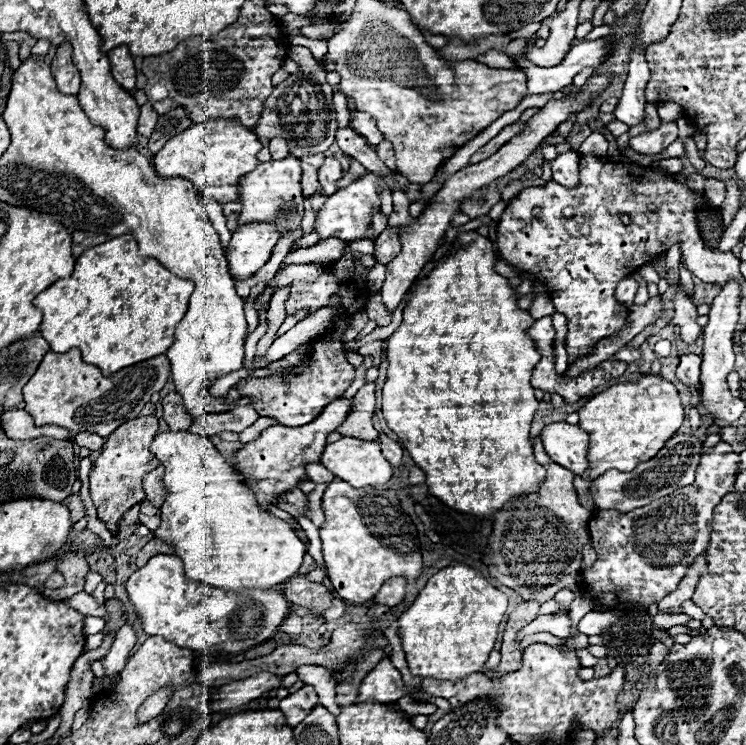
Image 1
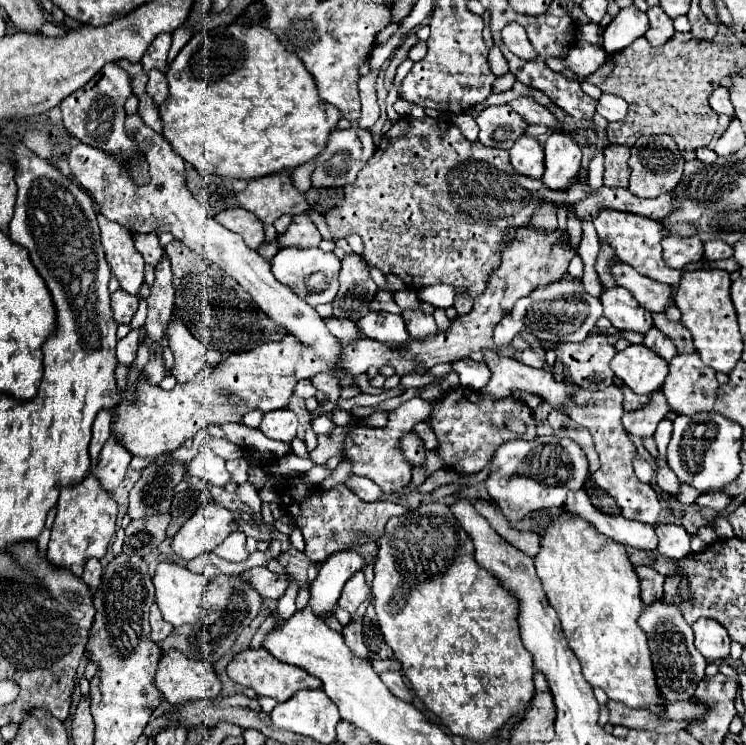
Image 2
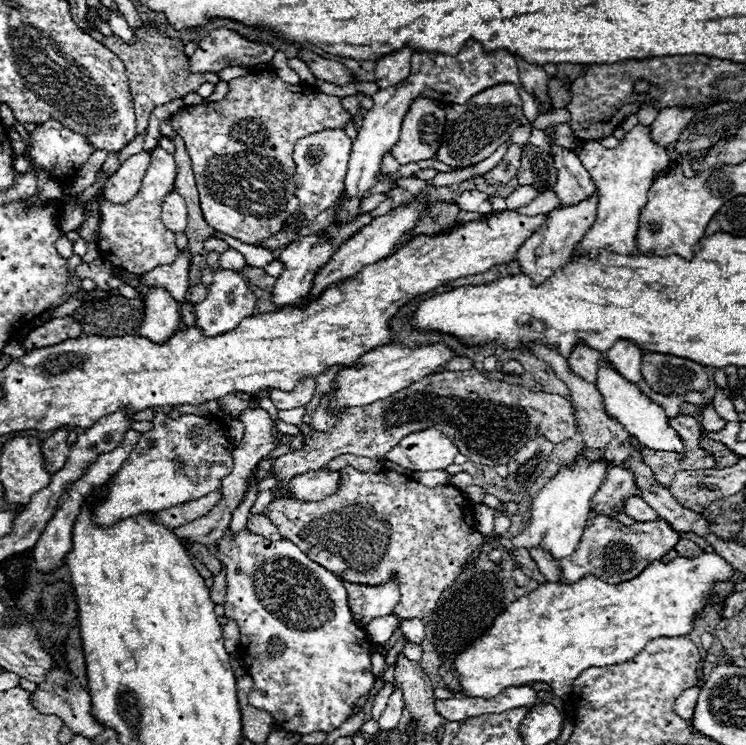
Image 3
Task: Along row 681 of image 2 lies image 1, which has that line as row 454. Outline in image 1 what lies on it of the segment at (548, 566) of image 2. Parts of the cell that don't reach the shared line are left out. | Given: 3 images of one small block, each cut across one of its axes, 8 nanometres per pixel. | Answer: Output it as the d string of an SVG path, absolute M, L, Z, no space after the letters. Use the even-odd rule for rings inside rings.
M642 376L642 380L638 384L632 382L622 382L622 384L614 384L608 390L592 396L580 410L580 422L578 426L588 432L590 436L590 446L588 446L588 470L586 470L586 478L588 480L596 480L598 476L602 476L606 470L620 470L620 472L628 472L634 470L638 464L648 462L650 458L654 458L658 454L658 450L664 446L666 438L670 438L670 434L676 434L676 430L682 426L684 422L684 408L678 396L678 390L674 388L674 384L670 384L664 378L656 378L656 376Z

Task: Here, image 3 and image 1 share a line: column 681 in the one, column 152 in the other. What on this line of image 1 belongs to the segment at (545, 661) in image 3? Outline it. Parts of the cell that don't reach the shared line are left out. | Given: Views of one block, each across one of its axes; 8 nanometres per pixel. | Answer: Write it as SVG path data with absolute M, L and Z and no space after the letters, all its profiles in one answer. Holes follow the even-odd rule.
M156 554L126 582L128 600L148 636L162 636L180 648L198 652L244 652L272 638L290 614L288 600L276 588L228 592L184 576L178 556Z

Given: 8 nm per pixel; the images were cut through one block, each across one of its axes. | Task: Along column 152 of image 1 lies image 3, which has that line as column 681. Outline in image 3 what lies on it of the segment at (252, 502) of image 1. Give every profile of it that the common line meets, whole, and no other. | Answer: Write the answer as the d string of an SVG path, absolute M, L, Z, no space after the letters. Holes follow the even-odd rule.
M600 356L600 364L598 364L598 378L596 378L596 388L604 400L604 410L606 414L610 414L610 418L616 418L630 436L638 438L638 442L644 448L650 450L668 450L668 452L684 452L684 442L680 442L678 432L668 424L668 416L664 412L662 406L658 406L656 402L652 402L646 394L642 394L642 390L628 382L626 378L622 378L612 366L610 362Z

